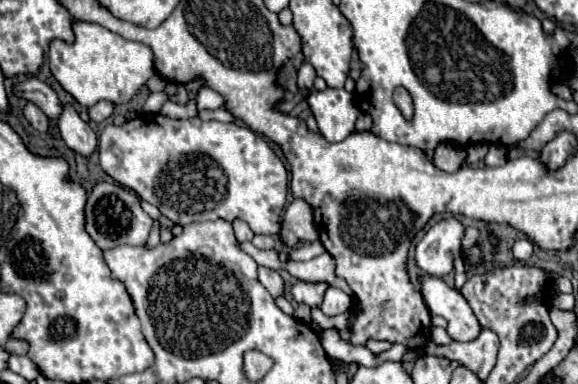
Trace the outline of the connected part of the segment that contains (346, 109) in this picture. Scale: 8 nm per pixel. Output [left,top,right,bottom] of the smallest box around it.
[308,89,360,141]

